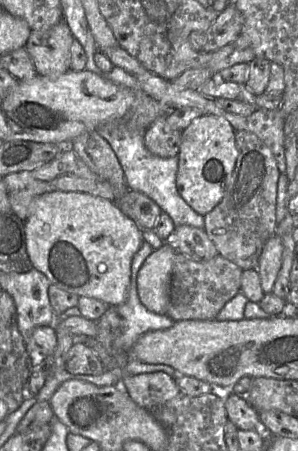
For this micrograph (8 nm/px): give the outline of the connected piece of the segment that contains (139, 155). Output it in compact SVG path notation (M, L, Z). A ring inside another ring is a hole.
M130 111L123 118L100 126L97 131L115 153L130 190L141 192L155 201L162 212L171 217L175 226L189 225L204 229L204 216L195 212L177 191L178 157L161 158L150 153L144 144L146 129L137 124L137 115Z

